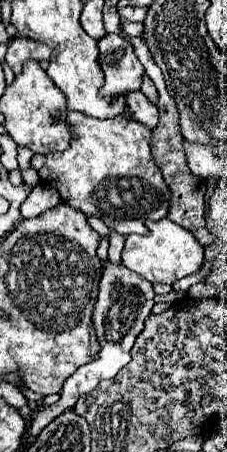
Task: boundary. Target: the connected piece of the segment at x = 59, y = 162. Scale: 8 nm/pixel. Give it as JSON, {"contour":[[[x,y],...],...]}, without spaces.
{"contour":[[[68,111],[67,126],[73,130],[73,138],[69,142],[69,148],[65,152],[55,152],[45,156],[45,166],[37,170],[39,180],[57,188],[61,200],[77,210],[81,210],[85,216],[97,216],[101,218],[111,230],[119,232],[121,236],[127,234],[147,234],[145,220],[161,220],[169,212],[169,188],[163,182],[161,170],[151,158],[151,130],[143,126],[141,122],[117,116],[111,120],[97,120],[75,111]]]}

